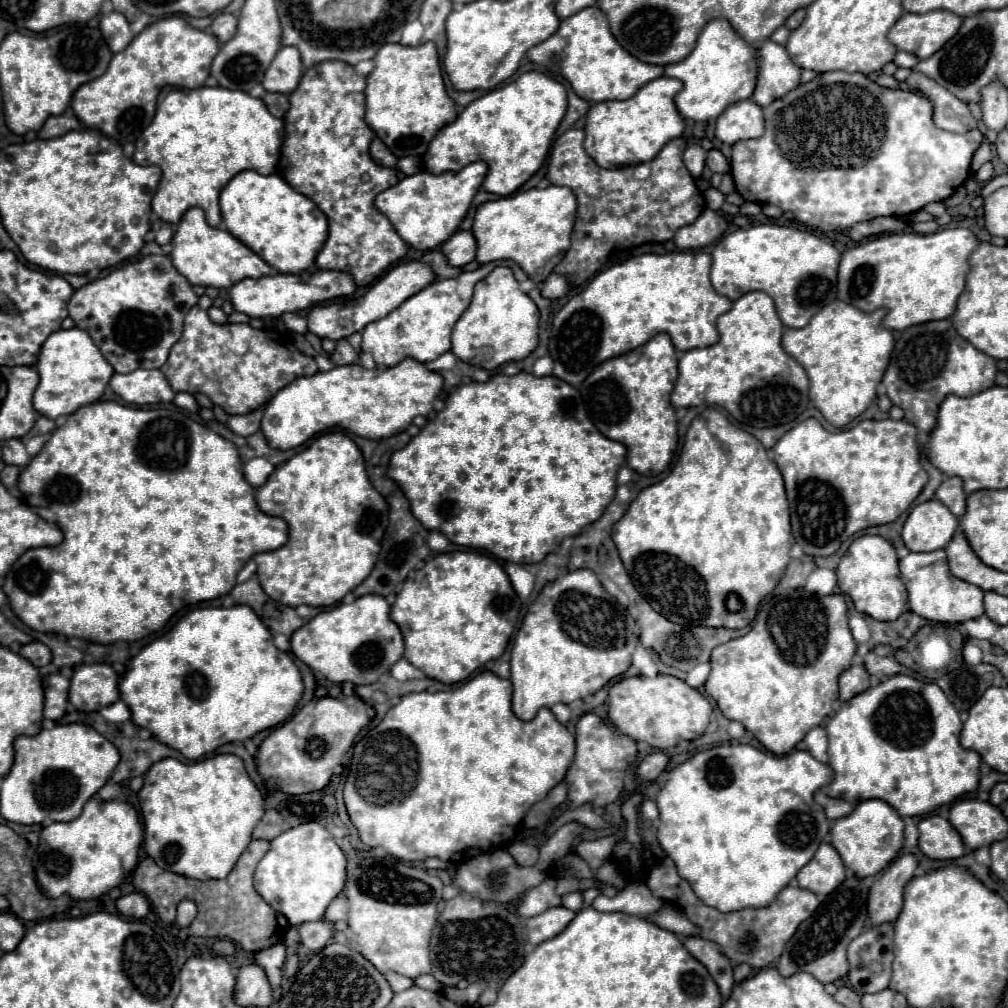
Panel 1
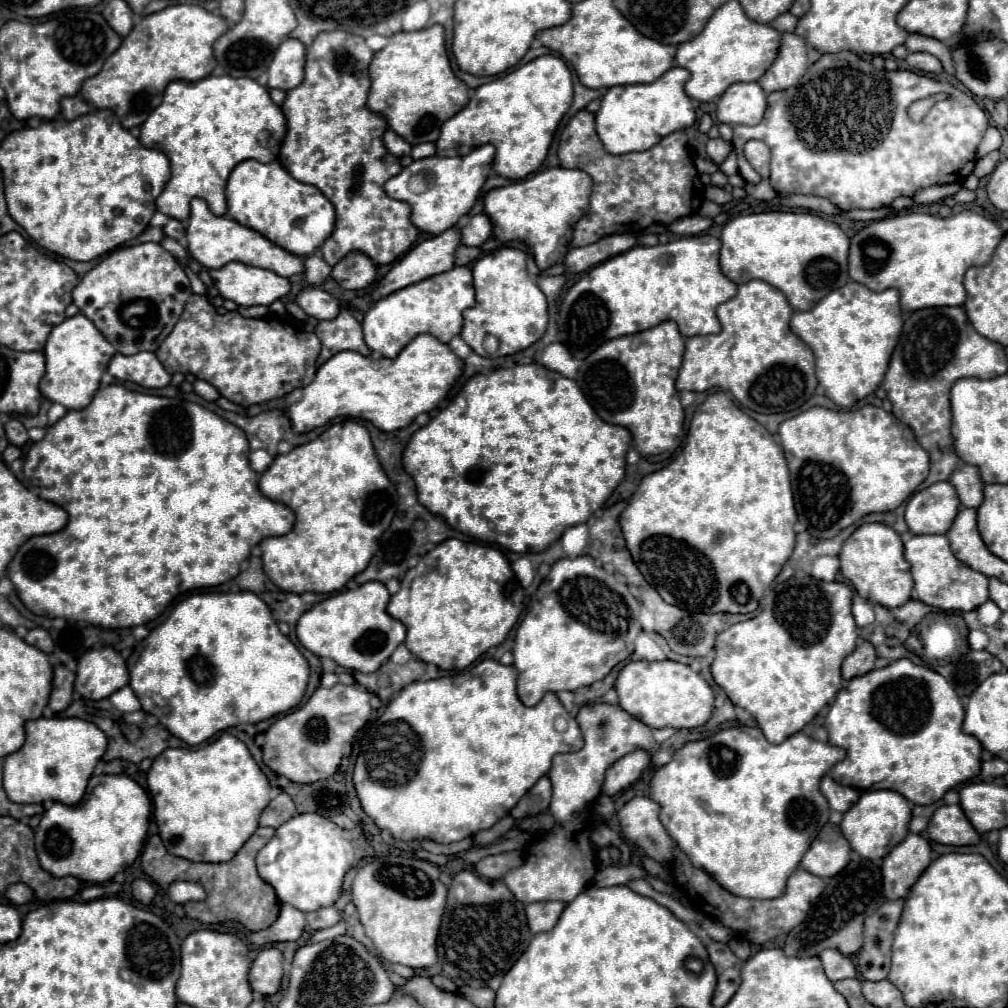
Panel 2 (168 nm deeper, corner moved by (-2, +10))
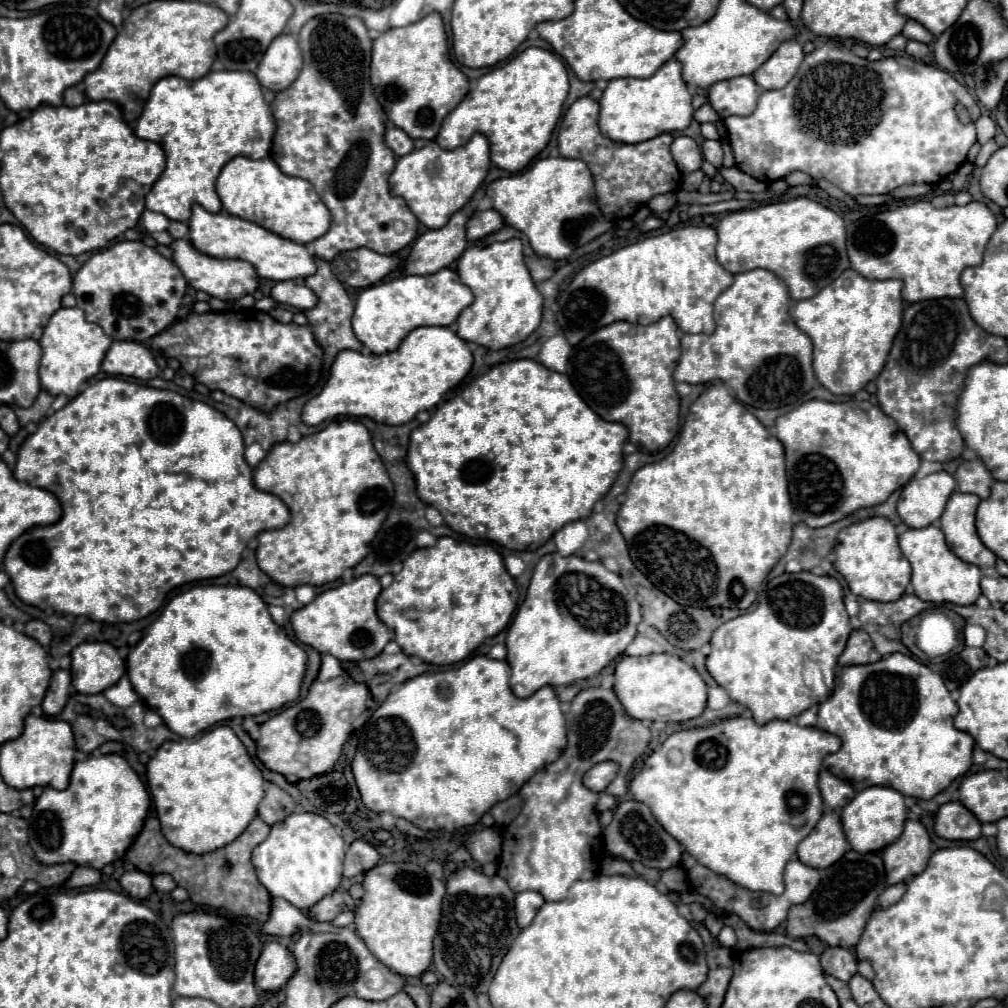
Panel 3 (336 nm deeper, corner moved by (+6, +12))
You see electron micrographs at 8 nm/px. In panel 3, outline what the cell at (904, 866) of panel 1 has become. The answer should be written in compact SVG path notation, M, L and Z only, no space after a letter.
M909 819L905 823L903 835L883 849L887 883L895 885L919 875L931 855L931 837L921 821Z

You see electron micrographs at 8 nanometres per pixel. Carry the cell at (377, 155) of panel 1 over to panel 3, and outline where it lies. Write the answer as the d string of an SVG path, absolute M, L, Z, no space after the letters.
M389 127L385 133L385 143L389 145L389 149L393 149L395 155L407 155L413 151L413 139L399 127Z

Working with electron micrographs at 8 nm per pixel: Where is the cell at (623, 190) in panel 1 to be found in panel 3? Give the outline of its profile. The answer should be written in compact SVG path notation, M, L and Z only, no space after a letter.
M585 95L577 99L563 115L557 141L559 141L559 153L563 157L581 159L589 165L595 179L597 201L605 217L629 219L651 197L679 189L681 173L669 153L669 145L673 141L669 133L629 145L629 143L611 141L609 137L605 137L597 121L599 121L599 101Z

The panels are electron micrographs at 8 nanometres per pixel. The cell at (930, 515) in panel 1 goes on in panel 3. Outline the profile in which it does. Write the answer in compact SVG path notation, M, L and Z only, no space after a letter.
M947 471L913 477L897 501L897 513L909 527L927 527L939 521L947 499L957 489L957 481Z

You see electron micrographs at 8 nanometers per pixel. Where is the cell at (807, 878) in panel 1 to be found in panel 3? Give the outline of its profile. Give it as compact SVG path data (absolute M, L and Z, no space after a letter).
M825 813L817 827L801 841L797 847L799 861L815 867L815 869L825 869L839 861L849 849L849 843L845 839L841 819L835 813Z

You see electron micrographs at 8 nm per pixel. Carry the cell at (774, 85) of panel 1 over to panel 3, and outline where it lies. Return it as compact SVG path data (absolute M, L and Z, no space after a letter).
M785 41L779 49L753 73L753 79L761 89L781 89L797 73L805 53L797 41Z

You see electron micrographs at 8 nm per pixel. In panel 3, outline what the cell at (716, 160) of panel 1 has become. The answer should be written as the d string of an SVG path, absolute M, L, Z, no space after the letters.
M705 141L701 145L703 149L703 157L717 169L721 169L723 165L723 149L721 149L721 143L719 141Z

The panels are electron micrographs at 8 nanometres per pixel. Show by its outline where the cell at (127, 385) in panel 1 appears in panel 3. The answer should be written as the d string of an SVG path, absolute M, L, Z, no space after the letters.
M113 341L103 359L101 369L109 375L135 377L141 381L159 375L159 367L153 359L153 353L145 345L135 341Z

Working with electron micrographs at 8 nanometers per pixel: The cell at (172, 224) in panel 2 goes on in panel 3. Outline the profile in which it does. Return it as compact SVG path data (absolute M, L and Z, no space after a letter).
M171 221L169 233L173 239L187 239L189 237L189 225L181 223L181 221Z

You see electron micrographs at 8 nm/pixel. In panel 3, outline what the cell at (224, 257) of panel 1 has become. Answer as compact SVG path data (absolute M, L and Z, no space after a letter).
M193 205L193 213L189 219L189 241L205 255L219 259L233 257L251 263L261 279L271 279L271 281L307 279L317 271L315 257L307 251L305 245L283 239L247 219L233 217L227 213L209 213L201 205Z

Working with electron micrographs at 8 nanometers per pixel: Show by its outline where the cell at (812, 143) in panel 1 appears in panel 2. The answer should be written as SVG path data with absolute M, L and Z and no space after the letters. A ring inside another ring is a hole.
M837 53L837 55L823 55L817 63L813 63L807 73L801 77L801 81L795 85L795 87L789 87L785 91L775 91L775 93L769 93L767 97L767 111L765 111L765 119L755 125L755 127L747 127L747 125L737 125L733 129L733 147L737 151L737 159L739 159L739 175L751 183L751 185L757 185L761 181L761 177L753 171L753 167L747 163L747 159L743 157L743 145L749 141L749 139L759 139L763 141L769 149L771 149L771 187L775 189L775 193L779 195L817 195L817 197L825 197L829 199L833 205L837 205L839 209L843 211L849 211L849 209L879 209L879 207L885 207L885 205L891 205L897 197L905 195L905 197L913 197L917 191L921 189L927 189L931 185L941 185L941 183L963 183L965 177L973 171L975 167L975 151L985 135L989 127L989 119L985 115L985 111L975 103L975 99L963 91L959 91L955 85L951 83L943 83L943 81L935 81L927 75L919 75L919 73L913 73L913 71L877 71L869 61L865 61L863 57L859 55L853 55L853 53ZM931 95L945 95L941 97L933 107L931 111L919 121L911 121L909 119L909 105L919 101L919 99L925 99L925 97L931 97Z

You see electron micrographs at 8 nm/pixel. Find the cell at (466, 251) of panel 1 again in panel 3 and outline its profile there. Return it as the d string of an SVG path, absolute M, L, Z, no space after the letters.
M495 209L487 211L475 211L467 223L467 239L479 241L485 239L491 233L497 233L505 225L503 217Z

